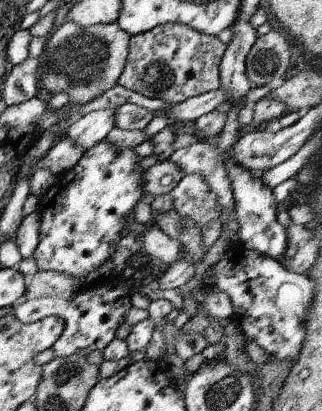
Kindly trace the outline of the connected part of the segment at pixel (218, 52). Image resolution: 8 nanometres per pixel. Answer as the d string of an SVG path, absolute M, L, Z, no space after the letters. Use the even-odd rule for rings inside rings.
M169 22L159 24L148 32L131 35L129 42L125 69L118 81L118 84L127 90L139 92L147 98L159 98L163 102L179 104L221 87L220 65L228 46L223 44L218 36L201 34L201 32L197 32L185 24Z

